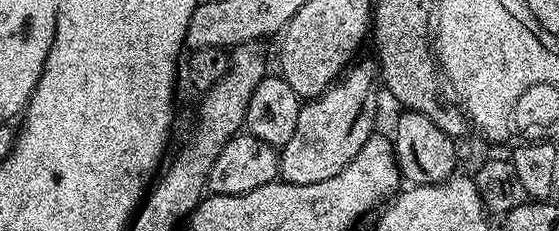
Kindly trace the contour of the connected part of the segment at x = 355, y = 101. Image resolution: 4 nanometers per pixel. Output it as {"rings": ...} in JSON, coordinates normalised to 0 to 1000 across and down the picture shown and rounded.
{"rings":[[[664,255],[648,260],[631,273],[614,342],[538,463],[533,545],[519,615],[499,645],[499,775],[508,792],[553,797],[597,771],[597,753],[610,745],[669,584],[676,294]]]}

